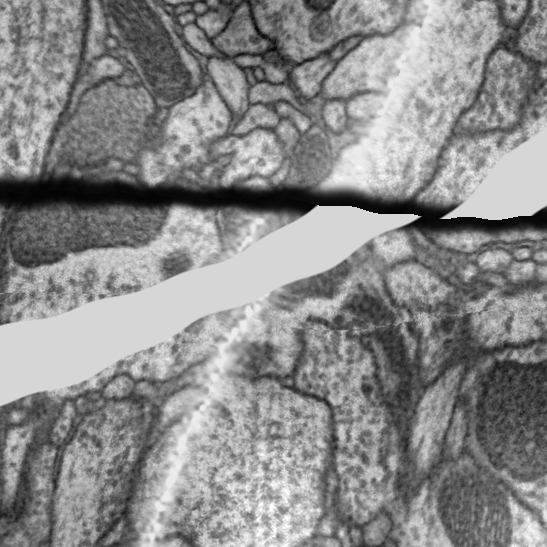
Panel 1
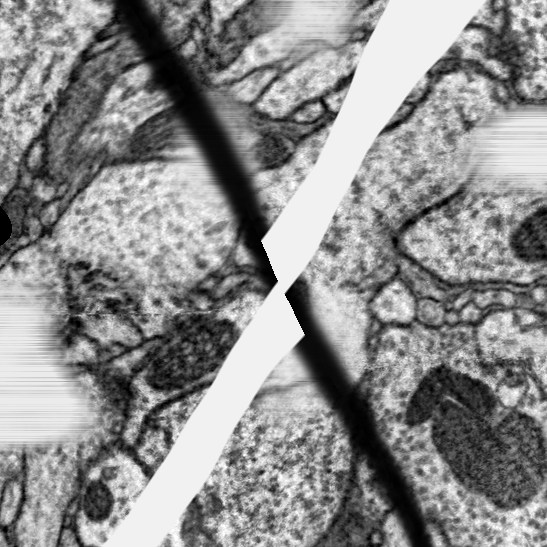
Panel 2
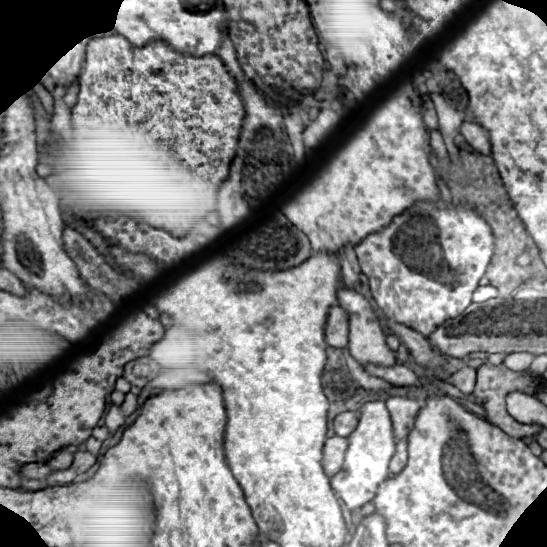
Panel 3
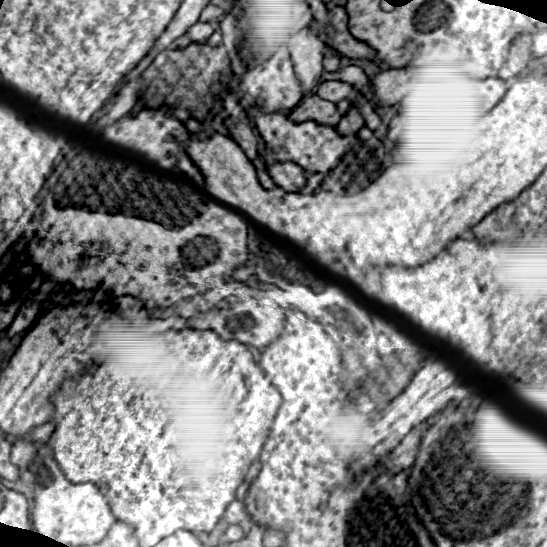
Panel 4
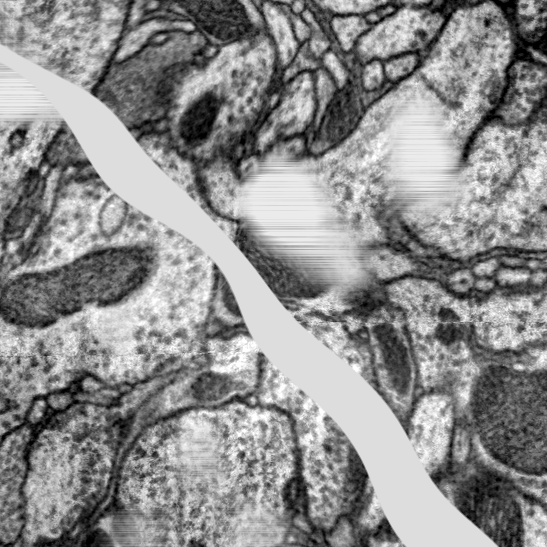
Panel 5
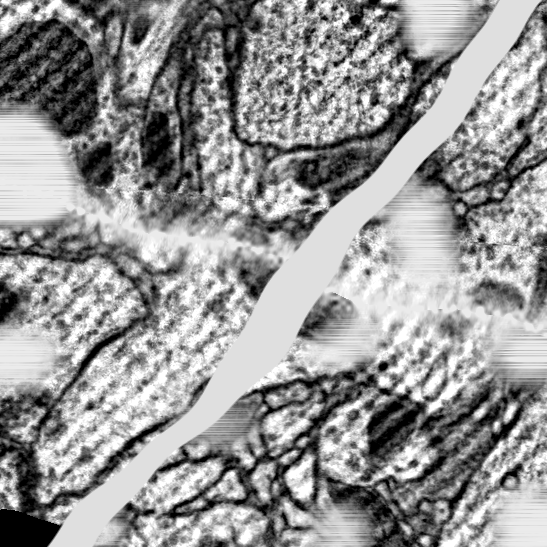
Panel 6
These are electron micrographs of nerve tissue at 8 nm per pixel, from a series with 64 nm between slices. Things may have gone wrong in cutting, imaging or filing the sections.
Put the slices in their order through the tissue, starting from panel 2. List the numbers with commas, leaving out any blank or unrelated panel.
2, 3, 6, 5, 1, 4

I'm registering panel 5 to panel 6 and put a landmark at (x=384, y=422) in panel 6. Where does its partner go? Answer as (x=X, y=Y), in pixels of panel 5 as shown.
(x=201, y=128)

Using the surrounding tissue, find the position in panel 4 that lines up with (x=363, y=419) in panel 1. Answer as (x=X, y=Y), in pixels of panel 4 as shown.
(x=306, y=417)

